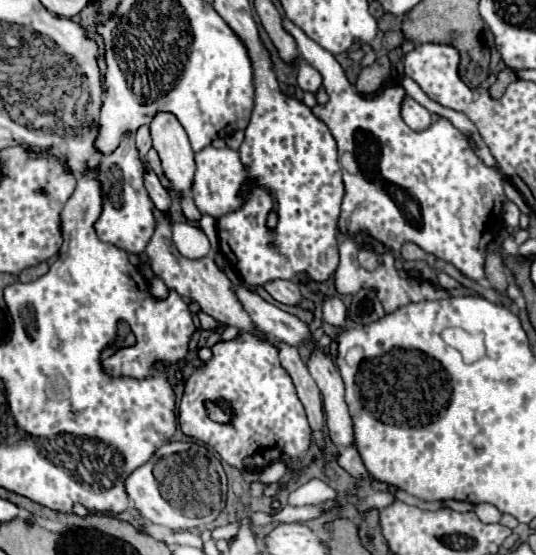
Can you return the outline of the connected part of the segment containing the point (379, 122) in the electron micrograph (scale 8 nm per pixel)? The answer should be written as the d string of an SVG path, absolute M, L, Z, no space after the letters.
M283 20L283 26L295 38L303 60L317 68L323 76L323 86L329 94L329 102L319 106L319 110L313 110L313 114L321 118L331 130L339 146L339 154L349 152L357 162L357 172L347 172L343 168L345 196L337 220L337 230L351 238L355 234L367 234L393 252L397 252L405 242L413 242L421 250L451 262L463 276L477 282L483 280L485 248L501 226L501 210L507 202L503 194L505 174L499 168L483 164L483 160L471 150L469 140L447 118L433 120L429 132L413 132L401 118L401 104L407 94L399 84L387 86L375 96L363 96L357 92L354 84L349 84L343 68L331 52L317 46L317 42L313 42L301 28L293 26L293 22Z

